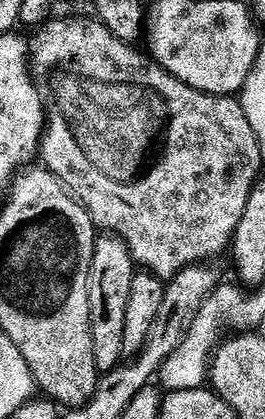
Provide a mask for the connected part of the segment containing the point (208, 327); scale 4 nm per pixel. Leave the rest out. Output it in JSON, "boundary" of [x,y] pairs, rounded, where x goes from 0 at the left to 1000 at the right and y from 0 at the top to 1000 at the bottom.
{"boundary":[[[834,673],[819,690],[777,714],[758,730],[755,747],[728,761],[694,814],[668,826],[660,842],[634,852],[596,893],[596,909],[630,936],[691,936],[702,928],[740,928],[774,921],[785,905],[789,859],[819,821],[834,771],[868,785],[902,788],[906,742],[928,723],[913,723],[925,697],[902,678]]]}

